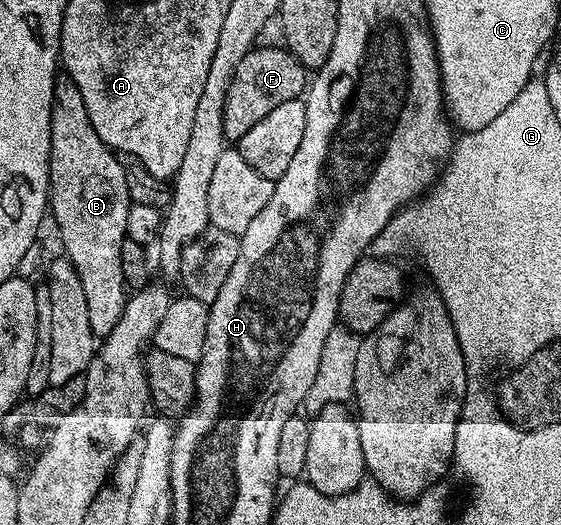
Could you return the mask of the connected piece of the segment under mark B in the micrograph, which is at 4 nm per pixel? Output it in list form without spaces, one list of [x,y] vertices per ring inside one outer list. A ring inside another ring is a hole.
[[[61,78],[53,85],[53,105],[51,106],[51,154],[49,155],[49,202],[51,220],[57,223],[61,244],[65,247],[64,259],[73,263],[75,274],[83,286],[87,300],[87,318],[91,320],[94,337],[104,338],[115,330],[115,322],[123,314],[127,299],[127,285],[123,278],[121,251],[127,239],[125,227],[131,201],[127,194],[127,178],[118,153],[109,148],[91,126],[87,118],[87,108],[75,85],[67,78]]]

